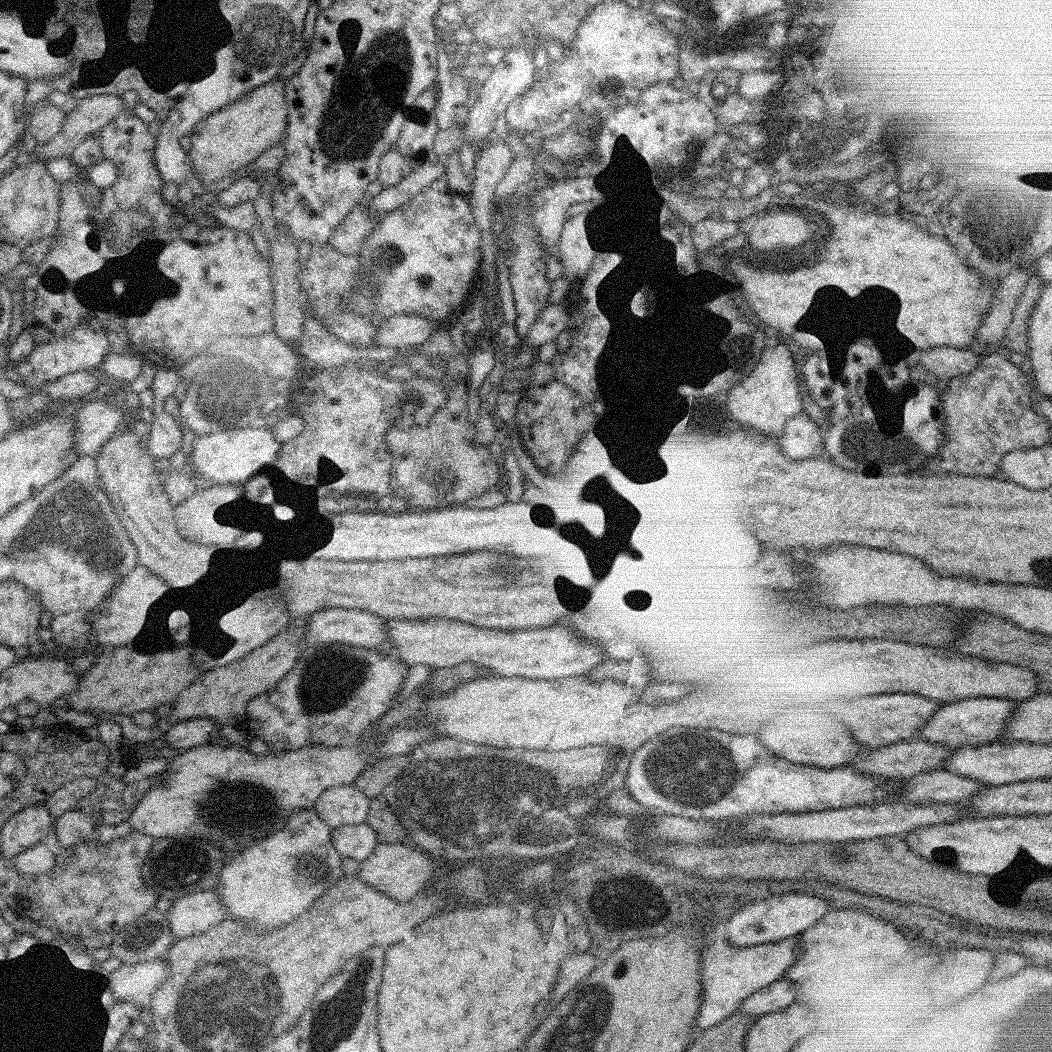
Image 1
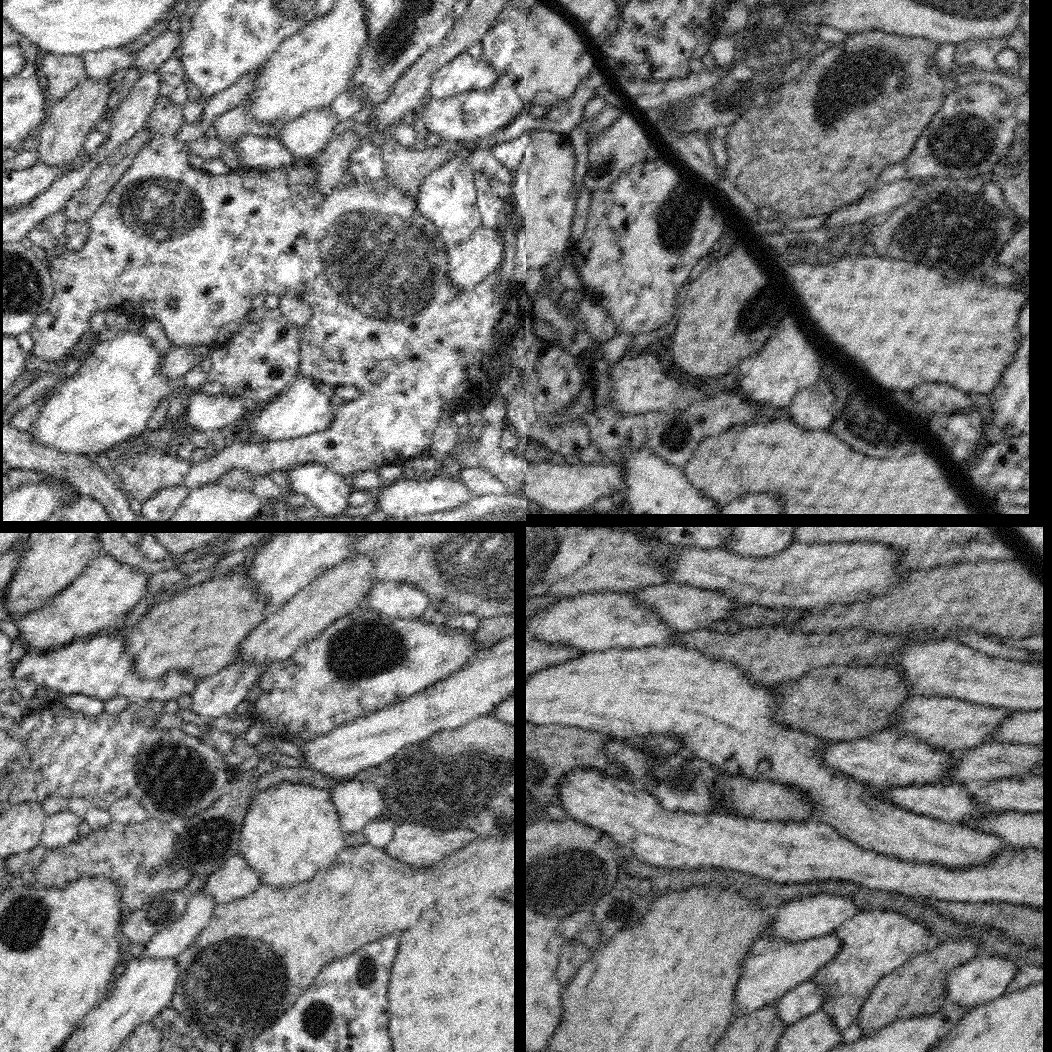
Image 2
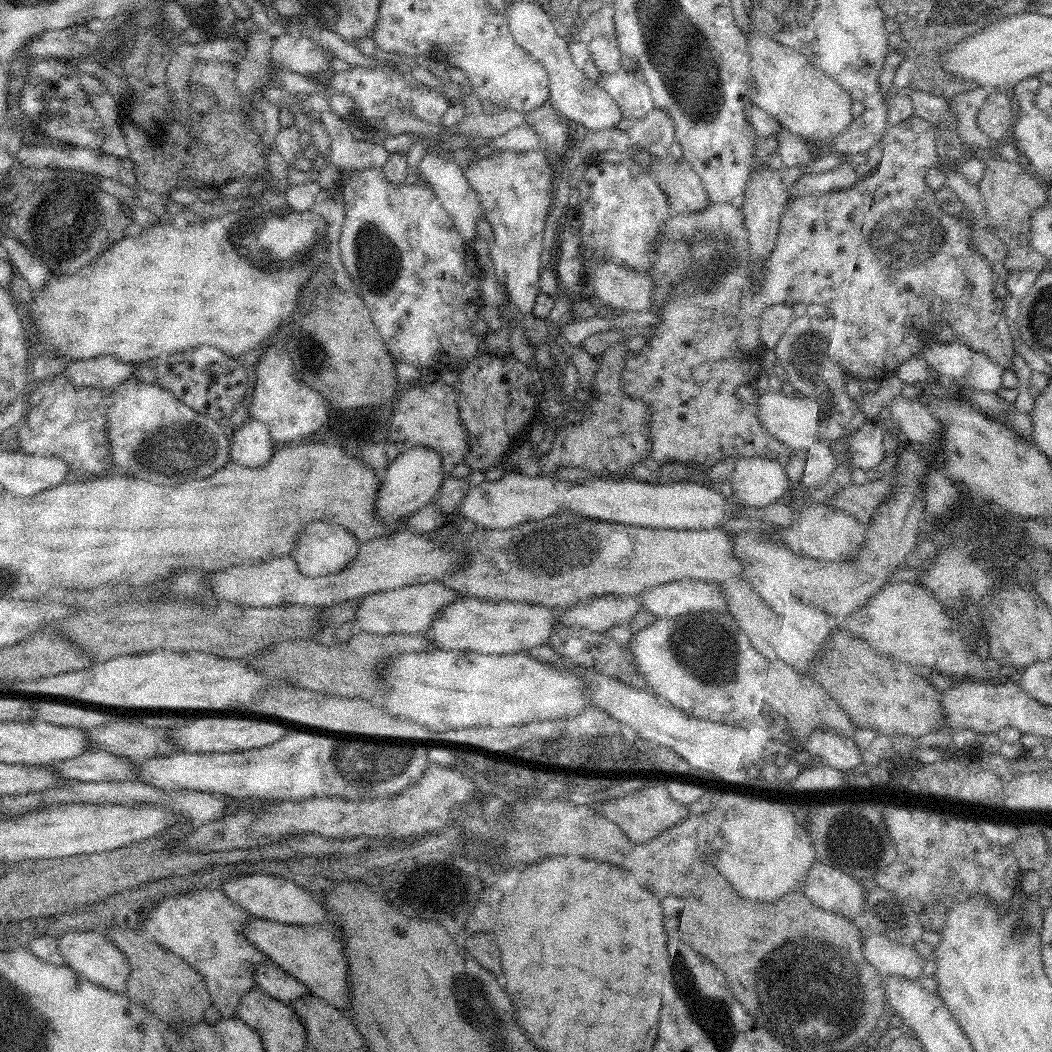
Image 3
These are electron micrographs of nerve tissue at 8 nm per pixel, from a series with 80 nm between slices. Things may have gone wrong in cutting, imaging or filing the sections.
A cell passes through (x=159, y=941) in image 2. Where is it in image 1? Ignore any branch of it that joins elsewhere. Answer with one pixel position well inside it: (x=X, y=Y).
(x=129, y=983)

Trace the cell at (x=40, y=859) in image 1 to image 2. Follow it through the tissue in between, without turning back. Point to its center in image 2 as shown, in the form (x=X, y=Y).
(x=59, y=829)

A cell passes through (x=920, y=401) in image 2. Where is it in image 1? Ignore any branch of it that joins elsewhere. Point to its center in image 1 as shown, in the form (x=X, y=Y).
(x=940, y=362)

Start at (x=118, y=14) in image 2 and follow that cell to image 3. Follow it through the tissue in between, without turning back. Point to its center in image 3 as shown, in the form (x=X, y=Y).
(x=1019, y=46)

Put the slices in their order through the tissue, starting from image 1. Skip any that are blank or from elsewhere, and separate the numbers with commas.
1, 3, 2

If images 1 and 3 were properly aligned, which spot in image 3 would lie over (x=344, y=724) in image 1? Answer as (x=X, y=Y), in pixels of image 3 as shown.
(x=704, y=703)

